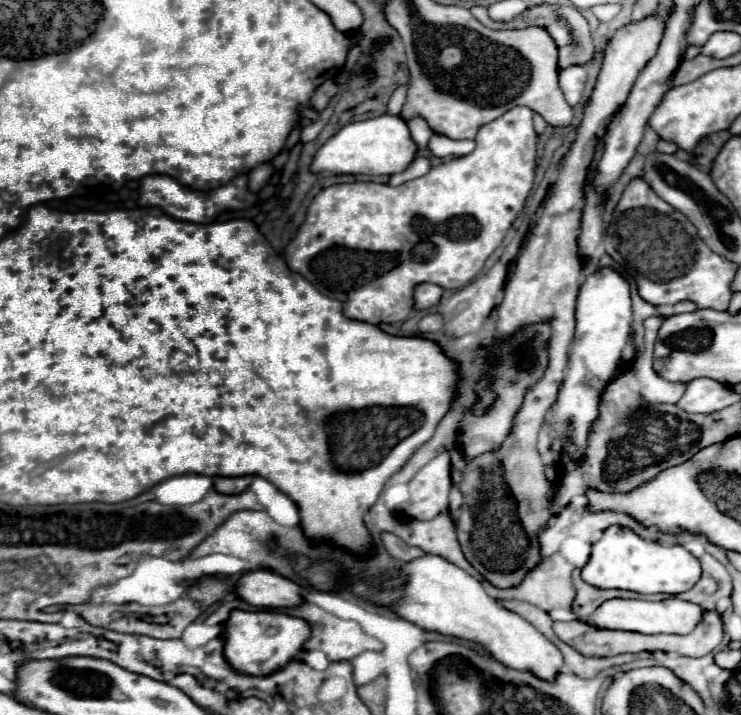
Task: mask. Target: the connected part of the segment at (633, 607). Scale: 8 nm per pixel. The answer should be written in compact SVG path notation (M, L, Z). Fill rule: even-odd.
M614 598L602 602L592 616L582 618L582 622L594 628L608 628L608 630L630 630L642 634L688 634L700 622L704 610L698 604L684 602L678 598L668 598L662 602L648 602L648 600L624 600Z

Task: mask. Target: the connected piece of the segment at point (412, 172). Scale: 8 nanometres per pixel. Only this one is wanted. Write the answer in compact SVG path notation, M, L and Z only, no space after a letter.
M416 158L404 172L398 172L398 174L394 174L392 178L390 178L390 182L388 184L392 184L392 186L398 186L398 184L402 184L402 182L408 182L408 180L412 180L412 178L418 178L418 176L424 176L426 172L430 170L430 160L428 158Z

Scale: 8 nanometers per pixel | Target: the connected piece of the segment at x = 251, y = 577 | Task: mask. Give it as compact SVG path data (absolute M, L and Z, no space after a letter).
M272 570L244 572L234 592L240 600L258 608L292 608L302 602L300 586Z

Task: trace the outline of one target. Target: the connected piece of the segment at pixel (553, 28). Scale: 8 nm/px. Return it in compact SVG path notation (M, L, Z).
M556 18L556 22L552 22L548 26L548 34L554 38L554 42L558 46L566 46L566 44L572 44L574 36L572 36L572 30L568 28L566 20L564 18Z

